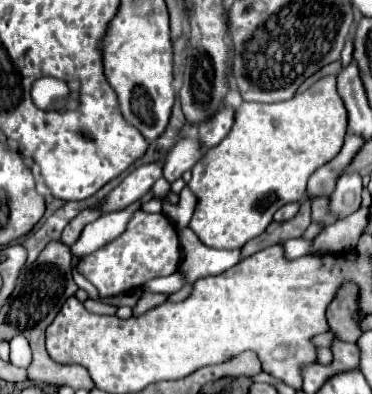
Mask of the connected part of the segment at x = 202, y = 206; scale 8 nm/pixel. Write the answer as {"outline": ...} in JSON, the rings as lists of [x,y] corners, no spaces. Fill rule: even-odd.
{"outline":[[[327,75],[323,79],[319,79],[317,83],[313,83],[307,91],[303,93],[297,93],[293,99],[289,101],[281,101],[281,103],[243,103],[237,111],[235,111],[235,125],[231,129],[231,133],[215,147],[207,149],[207,153],[199,159],[199,163],[193,167],[193,179],[189,181],[189,189],[191,193],[195,193],[197,197],[197,205],[195,205],[195,213],[193,213],[193,219],[189,223],[189,227],[195,231],[195,235],[209,247],[215,247],[215,249],[239,249],[243,247],[249,239],[261,235],[267,225],[273,221],[273,213],[283,207],[285,203],[289,201],[301,201],[305,191],[307,191],[307,181],[309,177],[315,173],[317,167],[325,165],[327,161],[331,161],[343,147],[343,139],[345,139],[345,127],[347,127],[347,111],[343,107],[343,101],[339,99],[337,95],[337,89],[335,89],[335,75]]]}

